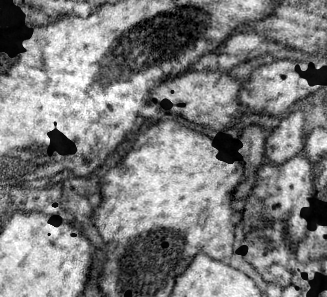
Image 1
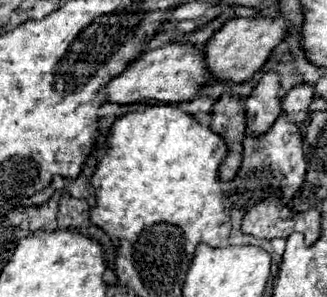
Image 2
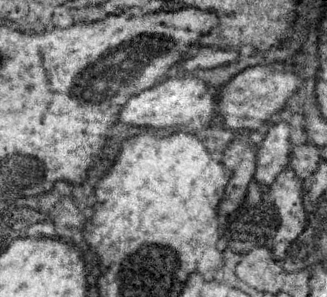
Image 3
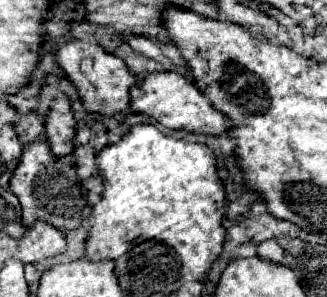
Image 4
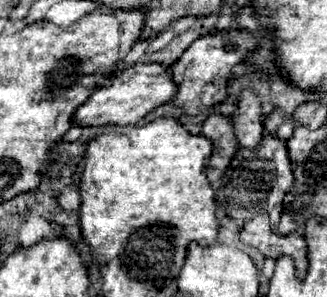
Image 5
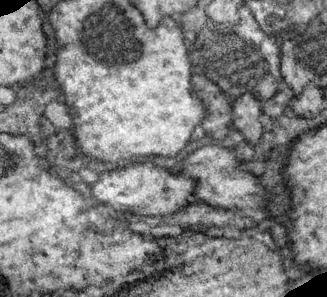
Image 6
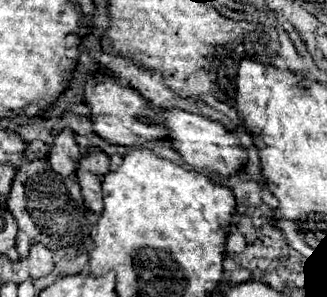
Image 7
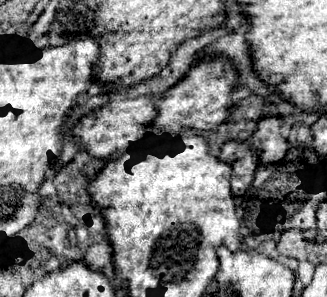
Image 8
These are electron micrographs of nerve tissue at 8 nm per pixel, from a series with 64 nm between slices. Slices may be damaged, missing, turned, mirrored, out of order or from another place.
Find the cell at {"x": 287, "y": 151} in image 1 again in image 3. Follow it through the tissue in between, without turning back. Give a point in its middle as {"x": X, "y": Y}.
{"x": 273, "y": 155}

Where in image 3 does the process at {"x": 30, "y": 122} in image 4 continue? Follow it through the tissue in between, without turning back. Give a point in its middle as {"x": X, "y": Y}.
{"x": 305, "y": 158}

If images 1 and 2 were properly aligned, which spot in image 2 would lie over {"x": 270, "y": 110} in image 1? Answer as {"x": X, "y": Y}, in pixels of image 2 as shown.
{"x": 248, "y": 69}

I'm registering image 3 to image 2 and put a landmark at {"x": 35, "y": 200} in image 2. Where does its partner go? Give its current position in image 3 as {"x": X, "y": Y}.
{"x": 36, "y": 200}

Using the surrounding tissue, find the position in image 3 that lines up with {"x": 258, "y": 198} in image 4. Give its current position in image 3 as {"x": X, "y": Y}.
{"x": 58, "y": 182}

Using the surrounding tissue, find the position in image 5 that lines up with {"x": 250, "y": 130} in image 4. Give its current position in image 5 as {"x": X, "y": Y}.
{"x": 63, "y": 113}

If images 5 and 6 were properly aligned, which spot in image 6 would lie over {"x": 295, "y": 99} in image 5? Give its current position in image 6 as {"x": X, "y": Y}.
{"x": 305, "y": 127}

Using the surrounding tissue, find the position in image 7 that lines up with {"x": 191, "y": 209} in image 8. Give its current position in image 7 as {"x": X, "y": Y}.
{"x": 144, "y": 234}

